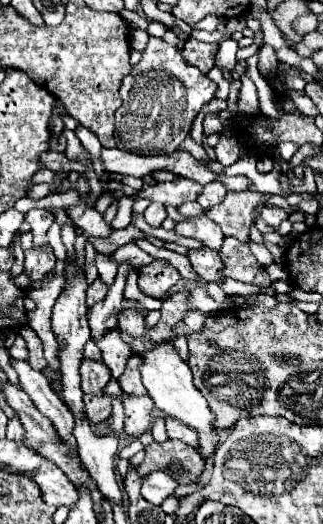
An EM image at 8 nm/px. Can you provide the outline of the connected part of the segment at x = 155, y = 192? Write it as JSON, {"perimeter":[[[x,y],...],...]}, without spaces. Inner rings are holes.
{"perimeter":[[[179,177],[173,183],[159,183],[159,185],[147,187],[139,193],[139,197],[131,197],[131,199],[137,201],[137,199],[147,197],[157,203],[171,203],[173,207],[179,207],[187,201],[197,201],[197,195],[201,195],[201,189],[203,187],[199,183],[185,179],[185,177]]]}

